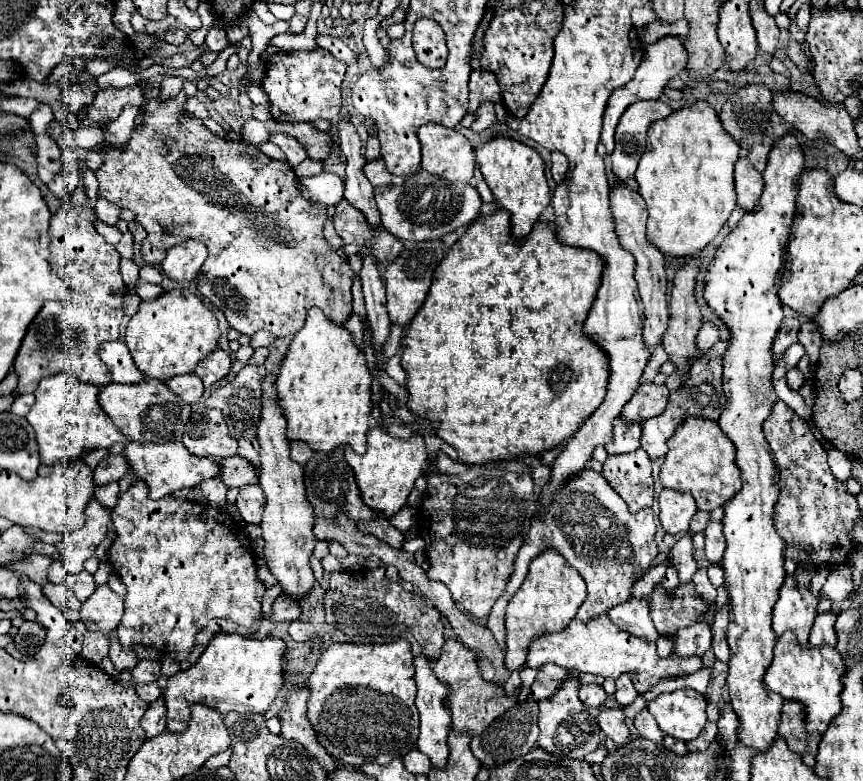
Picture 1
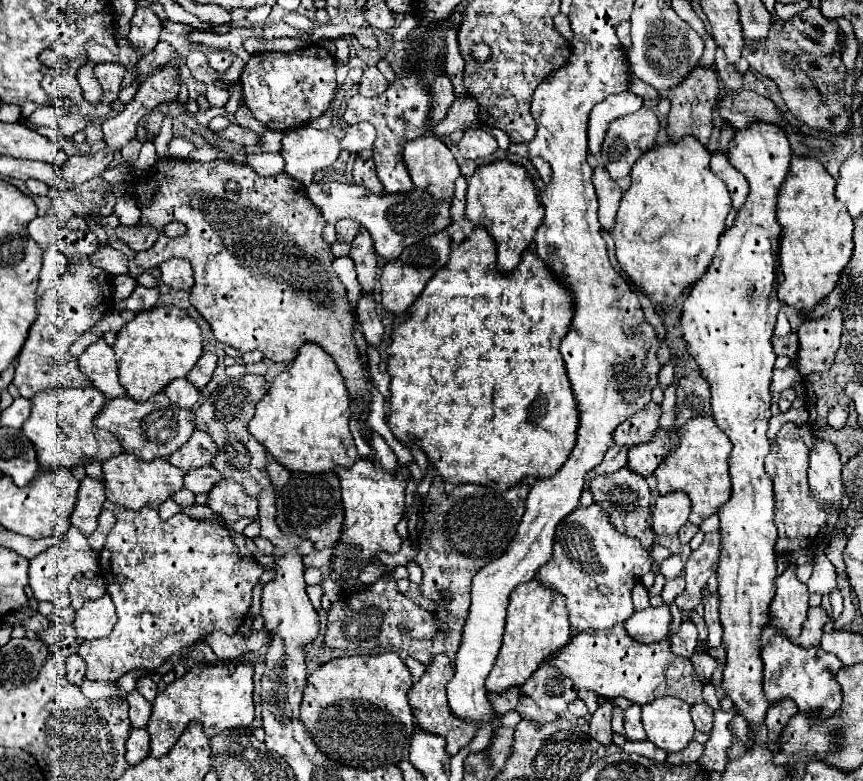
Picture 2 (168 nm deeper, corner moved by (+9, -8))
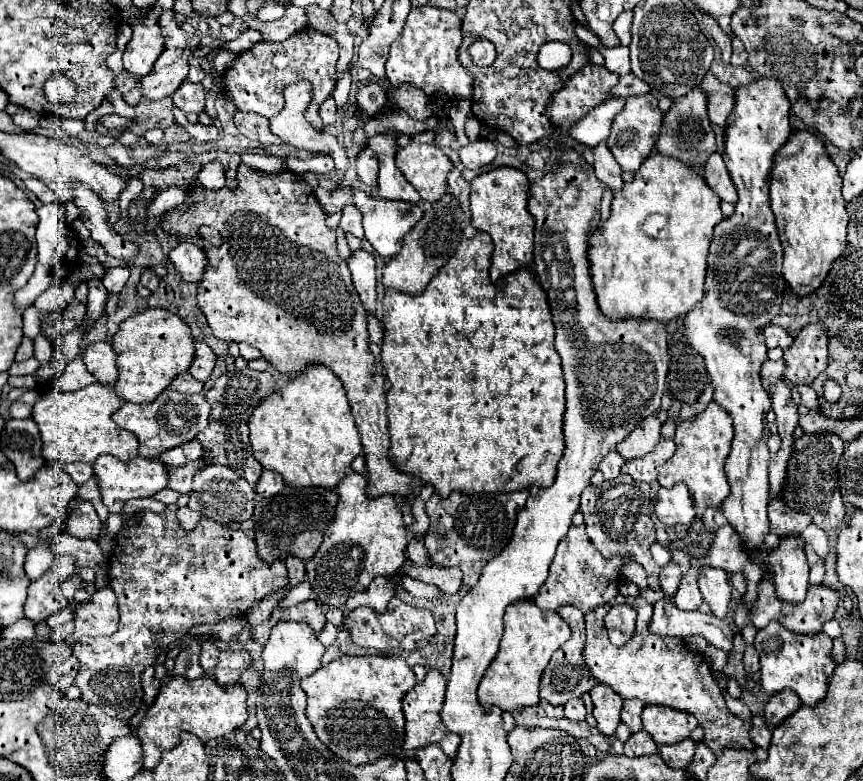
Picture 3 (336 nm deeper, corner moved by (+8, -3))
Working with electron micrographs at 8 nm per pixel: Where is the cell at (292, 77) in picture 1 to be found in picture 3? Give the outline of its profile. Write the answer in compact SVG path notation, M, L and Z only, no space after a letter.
M303 28L283 42L259 42L259 44L253 44L249 50L241 52L237 56L235 64L225 72L223 84L225 84L227 96L233 100L233 104L239 110L253 112L253 114L259 114L265 118L273 118L285 106L283 90L289 84L305 80L313 86L313 98L307 106L305 118L309 124L313 124L315 128L321 130L323 122L319 118L319 106L335 88L337 58L339 58L339 50L337 50L337 42L333 38L321 34L313 28Z

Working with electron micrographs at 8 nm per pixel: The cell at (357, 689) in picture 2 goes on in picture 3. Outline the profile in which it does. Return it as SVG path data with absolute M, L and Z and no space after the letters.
M341 656L301 680L307 694L305 714L317 738L353 764L371 764L401 750L405 742L401 700L415 684L415 674L401 656Z

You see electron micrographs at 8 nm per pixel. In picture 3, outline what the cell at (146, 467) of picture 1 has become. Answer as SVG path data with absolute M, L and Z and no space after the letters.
M105 454L105 456L97 458L97 462L93 464L93 470L99 480L101 500L109 508L111 514L121 514L127 500L155 496L159 490L167 488L167 482L169 482L169 468L163 462L151 460L151 458L141 458L141 456L133 458L131 462L121 462L119 458Z

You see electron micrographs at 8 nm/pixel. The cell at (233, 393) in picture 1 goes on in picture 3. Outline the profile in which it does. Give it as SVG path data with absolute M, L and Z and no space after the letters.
M251 368L243 370L233 370L221 374L213 388L207 390L205 398L211 404L211 418L209 424L203 432L197 434L197 440L203 446L203 460L207 464L223 464L231 470L235 470L241 478L245 478L251 486L257 486L257 480L263 472L263 466L259 460L253 456L251 444L249 444L249 430L247 430L247 420L255 406L275 390L275 380L269 372L255 372Z

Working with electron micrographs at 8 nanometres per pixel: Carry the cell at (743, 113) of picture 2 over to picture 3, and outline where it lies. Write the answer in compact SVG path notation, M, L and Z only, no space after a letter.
M713 72L705 74L701 86L709 94L709 120L713 124L725 126L729 114L735 108L735 90L729 84L719 82Z

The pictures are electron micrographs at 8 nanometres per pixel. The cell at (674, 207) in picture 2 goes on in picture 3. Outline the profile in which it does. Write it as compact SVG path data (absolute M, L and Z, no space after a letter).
M653 152L635 172L635 180L613 196L611 216L591 236L591 276L595 280L597 302L607 318L653 318L669 322L683 318L703 298L707 274L707 254L713 228L723 220L721 198L705 182L703 174L683 160Z

